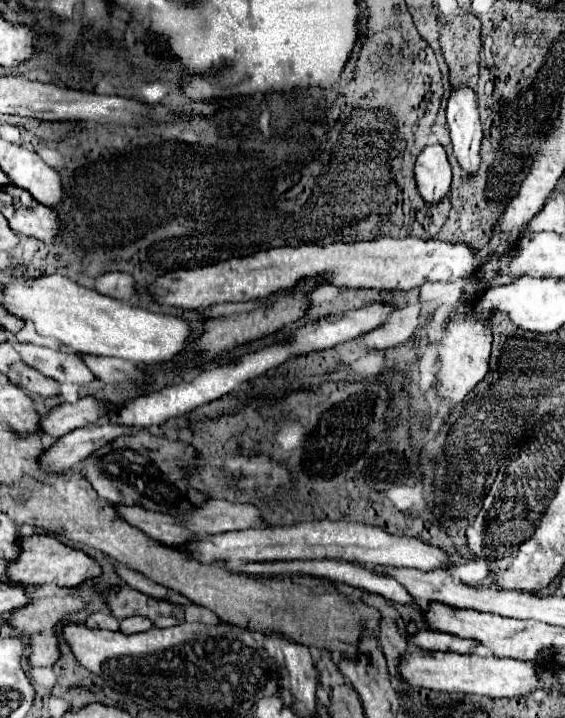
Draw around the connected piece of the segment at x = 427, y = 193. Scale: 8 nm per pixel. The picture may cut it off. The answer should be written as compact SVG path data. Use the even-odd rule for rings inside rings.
M428 145L416 159L414 179L420 197L426 203L440 203L450 193L452 171L442 145Z

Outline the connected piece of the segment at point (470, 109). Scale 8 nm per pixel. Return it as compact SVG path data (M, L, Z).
M456 87L448 99L446 119L450 127L454 155L460 167L474 175L480 167L480 143L482 143L482 127L478 117L478 105L474 99L474 91L470 87Z

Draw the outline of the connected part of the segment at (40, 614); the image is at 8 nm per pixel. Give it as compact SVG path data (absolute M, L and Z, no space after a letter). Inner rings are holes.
M44 597L44 599L36 599L30 605L18 609L16 613L12 613L10 625L24 631L32 641L32 657L30 657L32 667L50 667L58 661L60 649L58 649L58 641L56 641L56 627L66 615L78 613L82 609L86 609L86 601L82 597Z

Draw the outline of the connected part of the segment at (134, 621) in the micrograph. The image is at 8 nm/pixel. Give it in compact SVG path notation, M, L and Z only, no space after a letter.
M128 617L120 623L122 633L140 633L140 631L148 631L152 627L154 627L154 623L148 617Z

